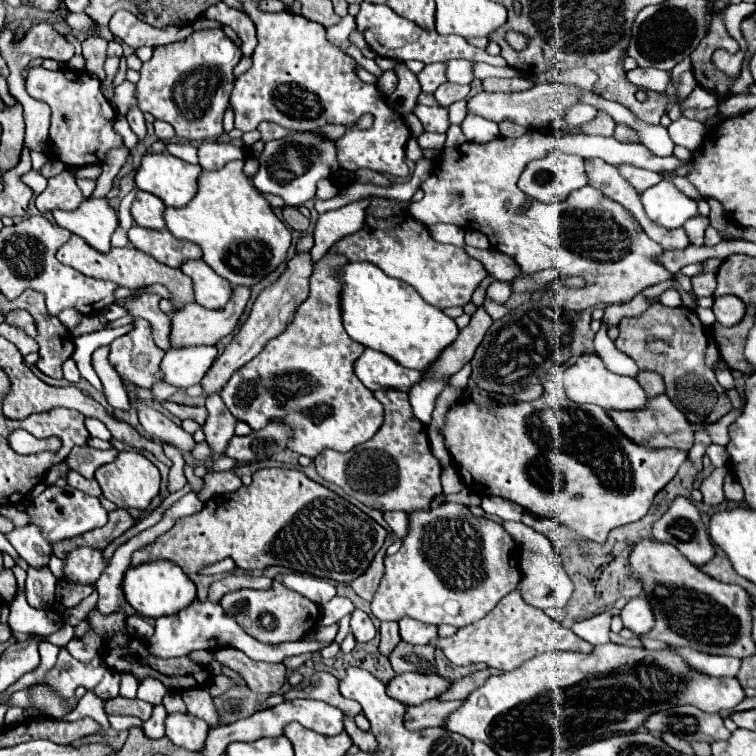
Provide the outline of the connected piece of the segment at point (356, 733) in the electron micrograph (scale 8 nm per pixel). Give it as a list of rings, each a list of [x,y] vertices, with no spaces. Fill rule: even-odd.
[[[345,716],[345,732],[351,736],[353,744],[359,746],[359,750],[363,750],[363,752],[377,752],[379,746],[377,746],[375,736],[373,736],[371,732],[359,730],[359,728],[355,726],[355,722],[353,722],[353,718],[349,718],[349,716]]]

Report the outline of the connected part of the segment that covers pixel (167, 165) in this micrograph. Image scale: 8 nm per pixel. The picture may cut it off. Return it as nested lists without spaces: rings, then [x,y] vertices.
[[[145,152],[135,172],[135,186],[159,196],[165,206],[179,208],[195,196],[199,172],[199,164],[183,162],[165,152]]]

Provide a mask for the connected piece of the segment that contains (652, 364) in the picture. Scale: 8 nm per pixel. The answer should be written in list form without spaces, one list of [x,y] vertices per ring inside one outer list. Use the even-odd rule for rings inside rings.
[[[655,302],[641,316],[623,318],[619,322],[619,338],[615,340],[615,346],[627,356],[631,356],[637,362],[639,370],[657,372],[659,376],[663,376],[665,394],[687,416],[691,424],[715,424],[731,410],[731,402],[727,398],[725,388],[717,382],[715,372],[705,366],[703,358],[707,338],[701,320],[691,308],[667,308],[661,302]],[[651,338],[665,340],[669,344],[669,352],[659,356],[651,354],[647,350],[647,340]]]

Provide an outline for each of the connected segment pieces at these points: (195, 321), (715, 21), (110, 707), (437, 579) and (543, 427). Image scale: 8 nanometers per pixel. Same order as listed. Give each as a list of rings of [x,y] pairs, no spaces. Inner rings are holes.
[[[233,288],[233,294],[231,294],[231,300],[227,302],[225,308],[219,308],[219,310],[207,310],[203,306],[199,306],[197,302],[191,302],[183,308],[179,308],[171,322],[171,346],[179,348],[179,346],[201,346],[201,344],[217,344],[221,338],[225,338],[227,334],[233,332],[233,328],[237,326],[243,310],[245,310],[245,304],[249,300],[249,294],[251,290],[249,288]]]
[[[713,12],[707,36],[701,40],[701,44],[693,50],[691,62],[693,62],[693,74],[697,78],[697,84],[703,88],[719,94],[719,96],[735,96],[735,94],[747,94],[749,86],[754,84],[749,63],[743,60],[741,74],[737,78],[729,78],[718,70],[711,61],[711,56],[718,49],[718,43],[724,43],[724,24],[719,12]]]
[[[113,698],[113,700],[107,700],[105,702],[105,712],[107,714],[123,714],[123,716],[137,716],[141,718],[143,722],[151,716],[153,712],[153,706],[149,702],[143,702],[143,700],[127,700],[127,698]]]
[[[443,502],[437,508],[409,514],[409,532],[401,538],[401,548],[397,554],[385,558],[385,572],[371,602],[371,614],[381,622],[399,622],[403,616],[409,616],[423,624],[451,624],[461,628],[487,616],[503,596],[517,588],[517,584],[517,544],[507,530],[489,518],[473,516],[467,506]]]
[[[547,380],[543,382],[543,396],[533,400],[533,402],[519,402],[519,404],[507,404],[507,408],[497,408],[495,412],[491,412],[491,408],[479,408],[479,404],[471,402],[471,400],[459,400],[455,402],[447,414],[445,414],[445,424],[443,424],[443,440],[445,440],[445,448],[449,450],[451,458],[455,460],[461,476],[463,476],[463,482],[467,484],[467,488],[471,488],[475,494],[479,496],[499,496],[499,498],[505,498],[505,500],[511,500],[515,504],[521,504],[523,508],[527,508],[529,512],[537,514],[537,516],[545,516],[545,518],[553,518],[557,520],[559,524],[565,524],[565,526],[571,526],[575,528],[577,532],[581,532],[583,536],[587,536],[589,540],[593,542],[605,542],[607,540],[607,534],[617,528],[617,526],[623,526],[623,524],[631,524],[631,522],[637,522],[641,516],[647,514],[655,494],[659,490],[663,490],[671,478],[677,474],[679,466],[687,460],[687,454],[683,450],[673,450],[673,448],[665,448],[665,450],[649,450],[649,448],[643,448],[643,446],[637,446],[633,444],[631,440],[627,440],[619,428],[615,428],[613,420],[607,416],[607,412],[595,404],[575,404],[571,402],[567,396],[565,396],[565,390],[559,382],[553,382],[553,380]]]

